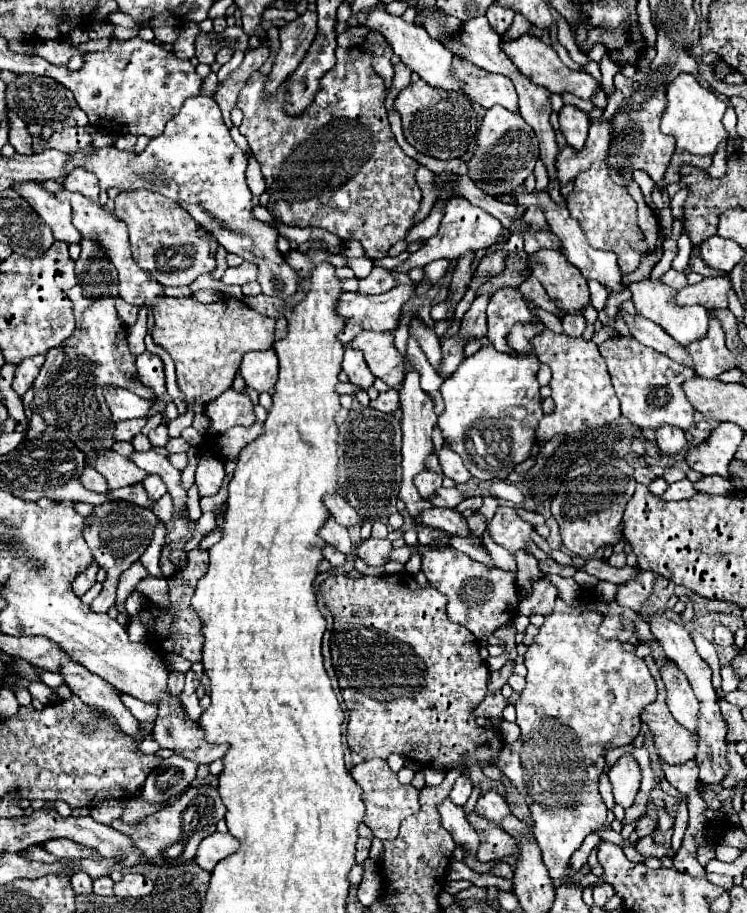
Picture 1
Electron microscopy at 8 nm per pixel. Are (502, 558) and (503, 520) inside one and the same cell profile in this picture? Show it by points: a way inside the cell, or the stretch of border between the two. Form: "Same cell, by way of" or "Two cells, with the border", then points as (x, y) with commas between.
Two cells, with the border (488, 528), (492, 541), (515, 555)

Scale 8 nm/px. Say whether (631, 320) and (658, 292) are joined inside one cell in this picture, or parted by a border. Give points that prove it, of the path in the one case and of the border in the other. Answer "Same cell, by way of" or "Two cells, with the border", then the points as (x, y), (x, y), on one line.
Two cells, with the border (638, 314), (657, 323), (674, 341), (687, 347)

